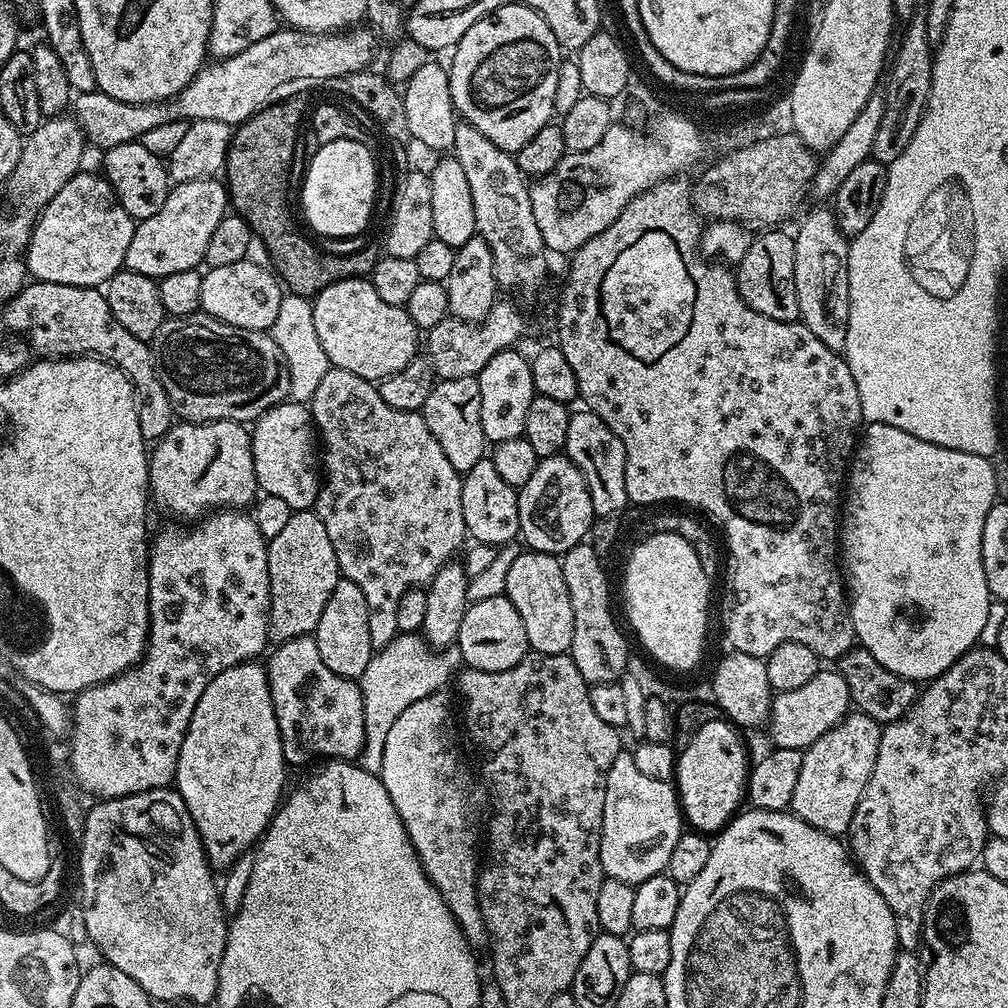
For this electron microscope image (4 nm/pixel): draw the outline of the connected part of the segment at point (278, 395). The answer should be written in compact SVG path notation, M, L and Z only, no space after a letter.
M203 314L173 316L158 326L158 334L154 334L150 347L156 363L156 377L162 386L166 386L172 411L181 421L205 424L215 420L236 420L247 425L259 420L261 414L275 404L283 404L289 399L290 370L282 350L278 350L278 342L274 342L268 332L242 330Z

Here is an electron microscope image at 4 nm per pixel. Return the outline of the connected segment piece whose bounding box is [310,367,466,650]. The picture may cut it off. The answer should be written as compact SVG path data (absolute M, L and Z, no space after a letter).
M329 367L327 374L322 377L318 390L314 390L310 411L312 423L322 441L322 483L320 492L316 496L314 511L322 522L322 526L326 526L326 534L330 534L330 543L334 545L334 554L338 558L341 577L354 582L354 586L358 586L358 590L362 590L366 598L366 610L370 614L370 642L373 649L379 650L386 647L398 634L398 601L402 598L402 594L406 594L412 588L426 586L434 578L434 574L438 574L438 570L442 570L442 566L455 557L452 555L456 551L459 553L465 547L462 476L454 470L454 466L450 466L450 461L446 458L446 453L442 451L442 446L438 446L438 438L430 434L430 426L426 426L420 412L394 410L394 406L382 402L380 389L373 381L362 378L358 374L350 374L350 370Z

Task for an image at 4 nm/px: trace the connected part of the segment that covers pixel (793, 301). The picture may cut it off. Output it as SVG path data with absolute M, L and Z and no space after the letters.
M784 230L761 231L739 264L735 265L734 275L738 294L742 294L750 310L766 314L766 318L774 318L778 322L796 322L801 317L794 282L795 242L789 233L787 236L780 231Z

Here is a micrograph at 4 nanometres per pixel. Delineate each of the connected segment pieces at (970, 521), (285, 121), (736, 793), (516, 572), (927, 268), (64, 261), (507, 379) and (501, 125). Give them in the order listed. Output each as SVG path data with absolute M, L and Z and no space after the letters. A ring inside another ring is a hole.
M868 424L863 429L846 473L842 519L838 524L838 556L846 573L846 595L850 601L852 625L859 647L874 654L874 658L878 658L886 670L894 670L894 674L907 680L927 682L942 675L951 664L958 662L958 658L962 658L962 654L977 647L979 640L976 639L983 634L988 624L988 611L994 605L994 597L988 593L986 586L986 570L982 570L982 526L986 522L986 514L990 514L997 500L996 470L989 457L924 442L914 438L914 434L906 434L906 430L898 430L898 426Z
M304 92L298 93L297 96L288 96L285 100L279 100L265 104L243 124L235 125L233 132L236 133L233 136L231 133L228 140L228 153L222 169L222 176L226 181L231 211L247 222L253 237L259 243L260 240L264 243L264 248L268 251L269 258L272 259L273 265L271 264L271 267L282 281L283 287L291 295L314 298L319 292L326 290L326 286L330 286L334 282L371 277L374 266L380 261L382 252L379 247L376 249L373 246L367 246L356 253L330 253L325 251L319 243L311 244L300 233L300 228L296 225L295 218L292 217L294 208L288 201L288 187L295 146L302 139L300 127L303 124L305 127L306 117L310 112L310 103L308 104L308 96Z
M727 719L706 722L706 726L702 726L679 753L674 784L678 789L680 807L687 823L689 820L692 823L689 825L701 834L719 833L741 807L750 764L744 761L744 744L739 734Z
M521 551L507 571L503 595L507 596L514 610L518 610L518 618L522 618L522 626L526 626L526 638L531 651L542 654L571 653L574 606L570 606L566 578L562 578L562 566L553 553Z
M944 176L940 184L932 184L928 188L928 196L920 200L920 208L912 212L912 220L908 220L908 232L904 232L904 272L908 272L908 280L928 296L928 300L940 300L940 304L948 304L948 298L960 296L964 292L962 284L968 284L968 276L972 276L972 260L976 260L976 208L972 208L972 192L968 192L968 184L960 180L960 176ZM960 263L962 271L948 264Z
M87 170L76 173L54 198L36 217L36 225L32 227L32 237L26 253L26 272L33 281L54 282L66 286L82 286L94 288L107 285L110 277L124 268L126 250L130 250L130 242L136 233L137 221L118 202L114 190L104 179L103 175Z
M516 348L502 350L482 366L476 381L482 390L482 434L485 441L497 445L523 436L530 402L537 396L529 357L523 356Z
M523 2L498 6L498 10L486 14L474 22L466 34L462 34L451 56L452 64L449 63L447 69L452 107L461 121L482 130L494 146L514 154L553 119L554 90L558 86L562 49L558 38L554 38L554 30L550 30L550 26L533 8L528 8Z

